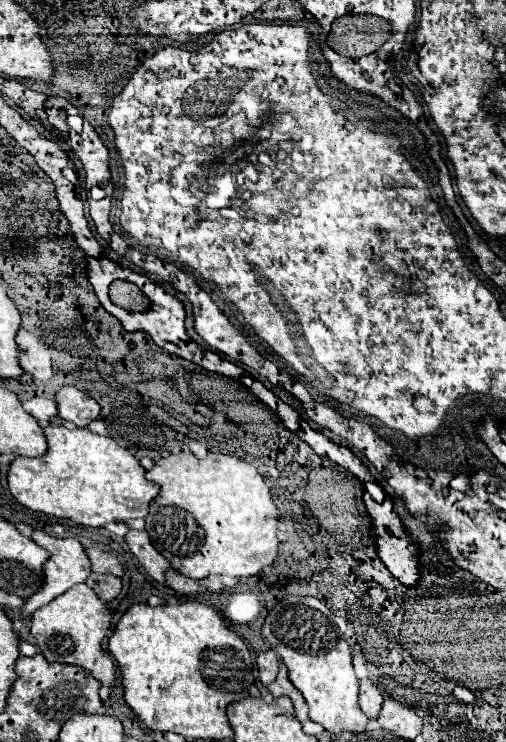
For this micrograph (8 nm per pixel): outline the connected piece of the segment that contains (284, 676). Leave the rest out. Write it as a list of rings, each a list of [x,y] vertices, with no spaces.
[[[279,662],[279,674],[277,674],[277,680],[275,680],[273,684],[269,684],[267,690],[269,690],[275,698],[281,698],[281,696],[291,698],[291,702],[293,702],[293,706],[295,706],[295,712],[297,712],[297,720],[299,720],[299,722],[309,720],[309,716],[307,716],[307,704],[305,704],[301,692],[291,684],[287,666],[285,666],[283,662]]]

